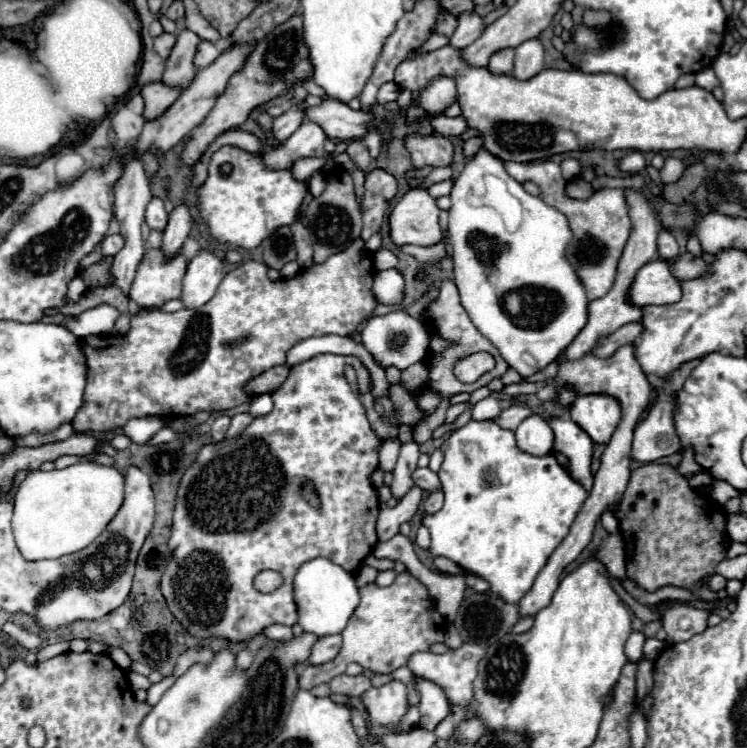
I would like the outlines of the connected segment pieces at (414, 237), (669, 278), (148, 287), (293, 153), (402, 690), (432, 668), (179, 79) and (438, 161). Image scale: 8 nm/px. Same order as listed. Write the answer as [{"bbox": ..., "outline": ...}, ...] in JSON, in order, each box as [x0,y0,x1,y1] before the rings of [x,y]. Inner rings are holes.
[{"bbox":[390,189,442,245],"outline":[[[410,189],[390,213],[390,239],[402,245],[434,245],[442,239],[438,205],[426,189]]]},{"bbox":[630,261,682,305],"outline":[[[668,261],[646,263],[630,289],[630,301],[634,305],[668,305],[682,299],[682,283],[674,277]]]},{"bbox":[128,249,186,309],"outline":[[[150,249],[136,271],[128,297],[134,299],[140,309],[160,307],[162,303],[180,297],[184,273],[186,261],[180,253],[174,259],[166,259],[160,249]]]},{"bbox":[264,121,328,169],"outline":[[[304,121],[302,127],[298,127],[298,131],[292,137],[288,137],[280,147],[276,147],[270,153],[264,153],[266,165],[274,169],[292,167],[296,159],[328,155],[324,151],[324,141],[326,141],[324,129],[314,121]]]},{"bbox":[362,681,408,725],"outline":[[[390,681],[378,689],[370,689],[362,697],[374,725],[396,725],[408,711],[406,685],[402,681]]]},{"bbox":[406,643,484,717],"outline":[[[464,643],[460,649],[450,649],[444,655],[434,655],[430,651],[414,653],[408,659],[406,667],[412,671],[412,675],[416,675],[420,679],[426,679],[426,681],[432,681],[438,687],[442,687],[446,697],[448,697],[448,701],[450,701],[450,705],[462,707],[468,713],[468,717],[470,717],[470,703],[472,703],[472,693],[474,693],[472,691],[472,681],[476,677],[476,665],[482,659],[482,655],[484,655],[484,649],[480,645]]]},{"bbox":[162,29,202,89],"outline":[[[184,29],[178,35],[178,41],[166,61],[166,71],[164,71],[162,83],[178,85],[182,89],[186,89],[192,83],[192,79],[196,77],[196,67],[192,65],[192,59],[194,59],[194,53],[196,53],[196,47],[200,41],[202,39],[190,29]]]},{"bbox":[404,133,454,169],"outline":[[[408,133],[404,137],[404,147],[412,155],[416,169],[422,169],[424,165],[444,167],[444,165],[452,163],[454,147],[452,147],[452,143],[450,143],[448,137]]]}]

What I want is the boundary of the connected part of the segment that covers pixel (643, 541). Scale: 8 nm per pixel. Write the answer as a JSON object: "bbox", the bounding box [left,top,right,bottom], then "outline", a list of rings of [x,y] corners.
{"bbox":[616,463,726,591],"outline":[[[648,463],[634,469],[616,517],[626,545],[626,575],[646,591],[656,591],[664,585],[692,589],[704,577],[712,575],[714,567],[726,555],[726,509],[704,493],[692,489],[688,481],[670,465]]]}

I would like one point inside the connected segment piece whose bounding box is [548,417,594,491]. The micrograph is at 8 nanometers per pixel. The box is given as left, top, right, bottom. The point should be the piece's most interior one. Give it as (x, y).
(570, 439)

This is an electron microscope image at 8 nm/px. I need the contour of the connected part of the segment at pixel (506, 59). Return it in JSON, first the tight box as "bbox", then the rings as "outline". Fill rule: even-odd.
{"bbox":[488,49,514,75],"outline":[[[502,49],[490,57],[488,71],[494,75],[512,75],[514,71],[514,49]]]}

